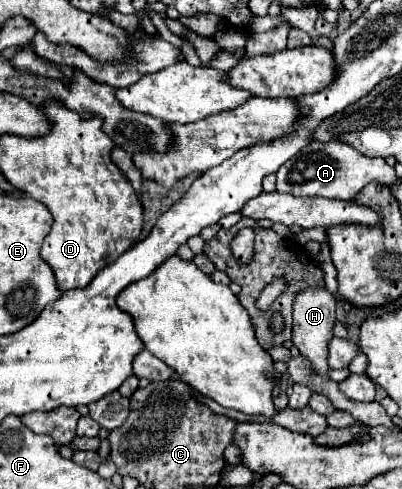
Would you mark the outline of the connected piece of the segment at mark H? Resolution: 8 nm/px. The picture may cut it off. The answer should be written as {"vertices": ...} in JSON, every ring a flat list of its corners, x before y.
{"vertices":[[309,288,299,292,293,304,293,344,299,348,301,356,311,364,313,372,319,376,329,376,327,368,327,340,331,340,335,328,335,298,325,288]]}

